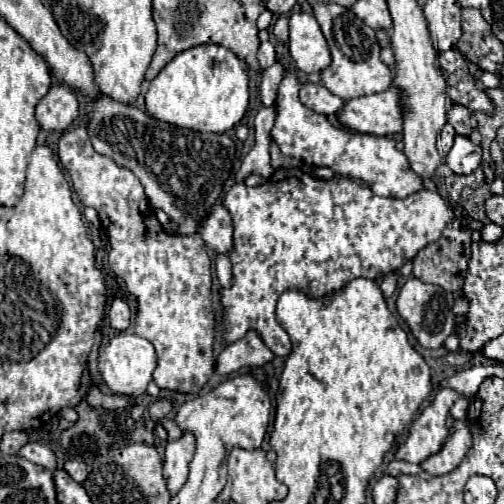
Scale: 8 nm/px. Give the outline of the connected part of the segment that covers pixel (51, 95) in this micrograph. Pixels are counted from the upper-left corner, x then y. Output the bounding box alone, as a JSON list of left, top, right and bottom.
[35,84,79,132]

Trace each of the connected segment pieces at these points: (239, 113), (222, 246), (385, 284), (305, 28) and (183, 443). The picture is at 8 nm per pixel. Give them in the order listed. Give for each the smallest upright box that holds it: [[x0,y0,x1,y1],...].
[[145,44,249,132],[199,202,233,254],[381,272,397,298],[289,14,331,72],[163,432,195,494]]

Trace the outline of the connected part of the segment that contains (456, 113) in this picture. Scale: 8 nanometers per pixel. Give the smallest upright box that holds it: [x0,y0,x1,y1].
[447,106,471,136]

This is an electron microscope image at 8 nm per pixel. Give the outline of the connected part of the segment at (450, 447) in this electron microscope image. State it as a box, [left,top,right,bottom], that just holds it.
[421,420,471,476]

